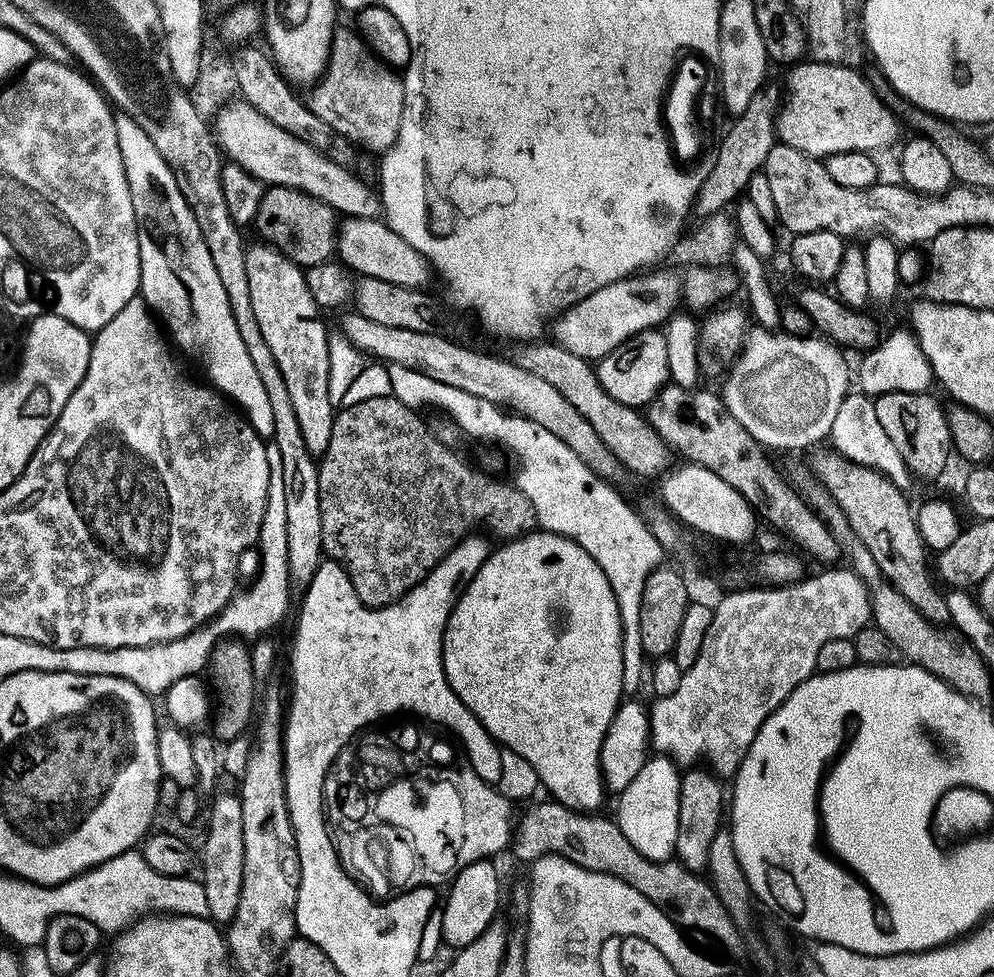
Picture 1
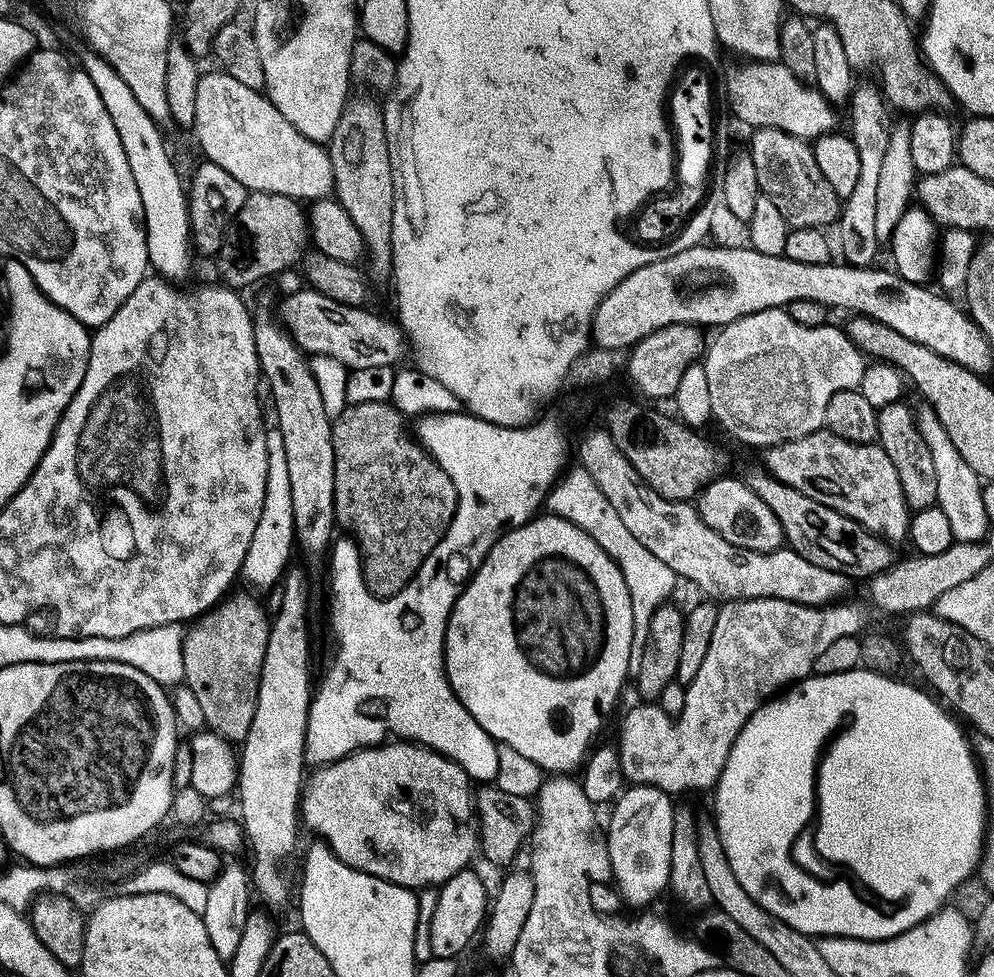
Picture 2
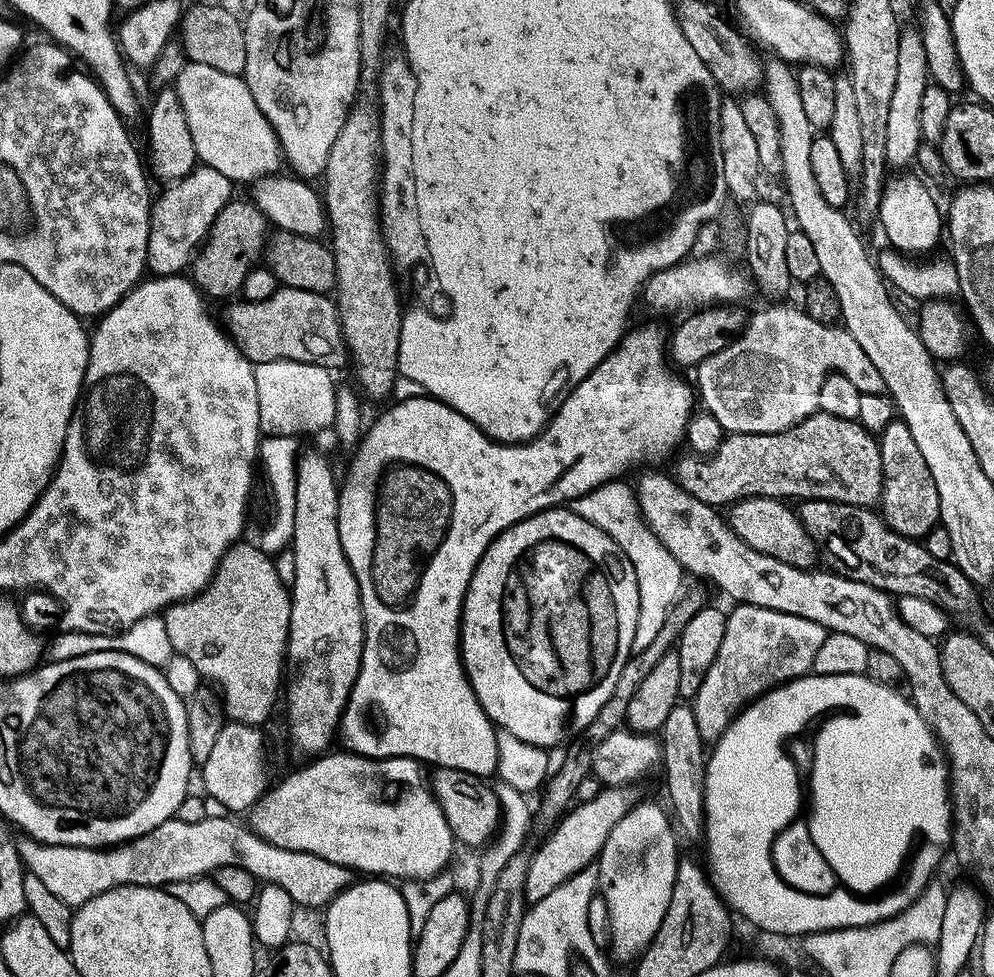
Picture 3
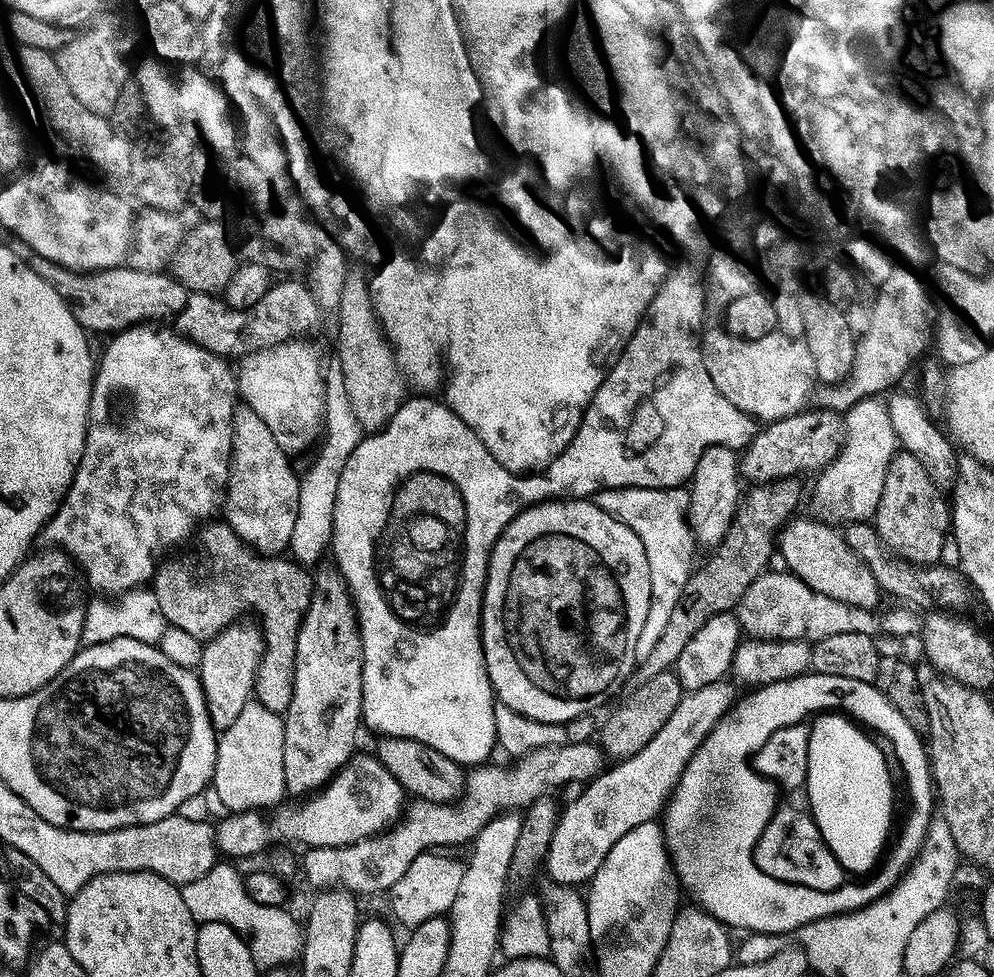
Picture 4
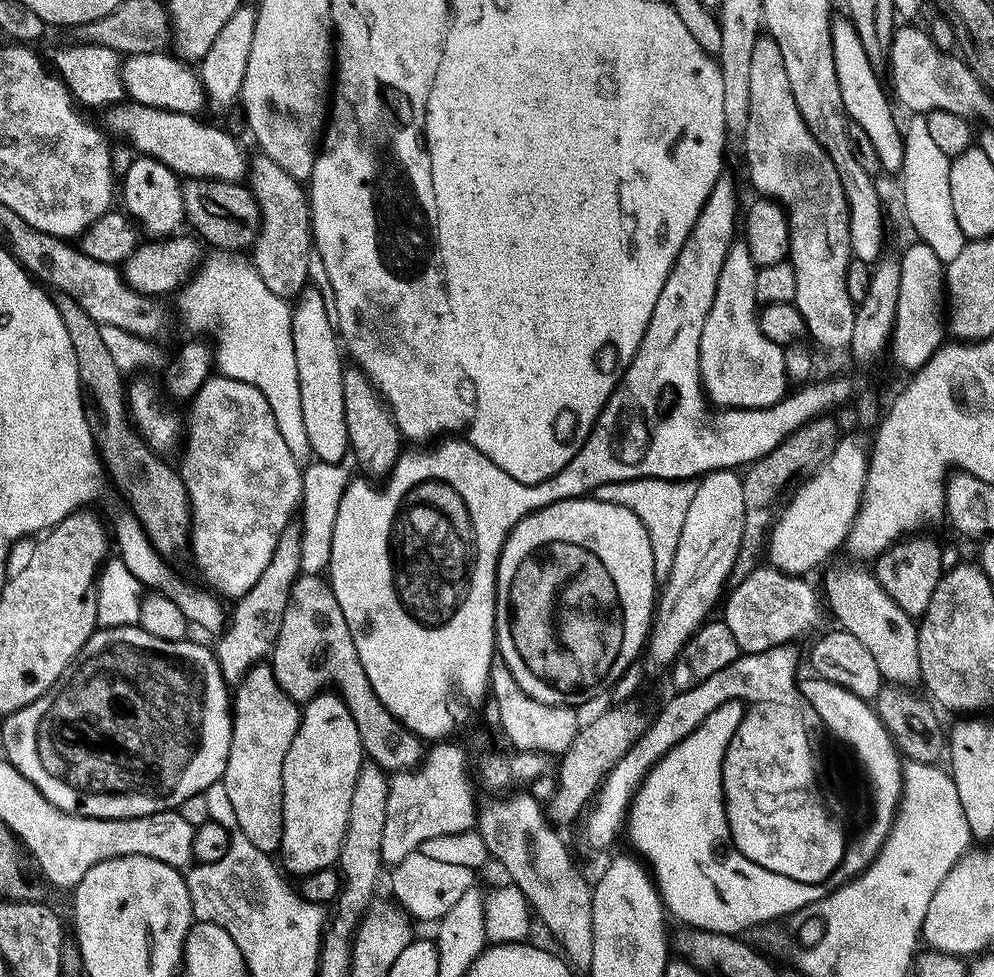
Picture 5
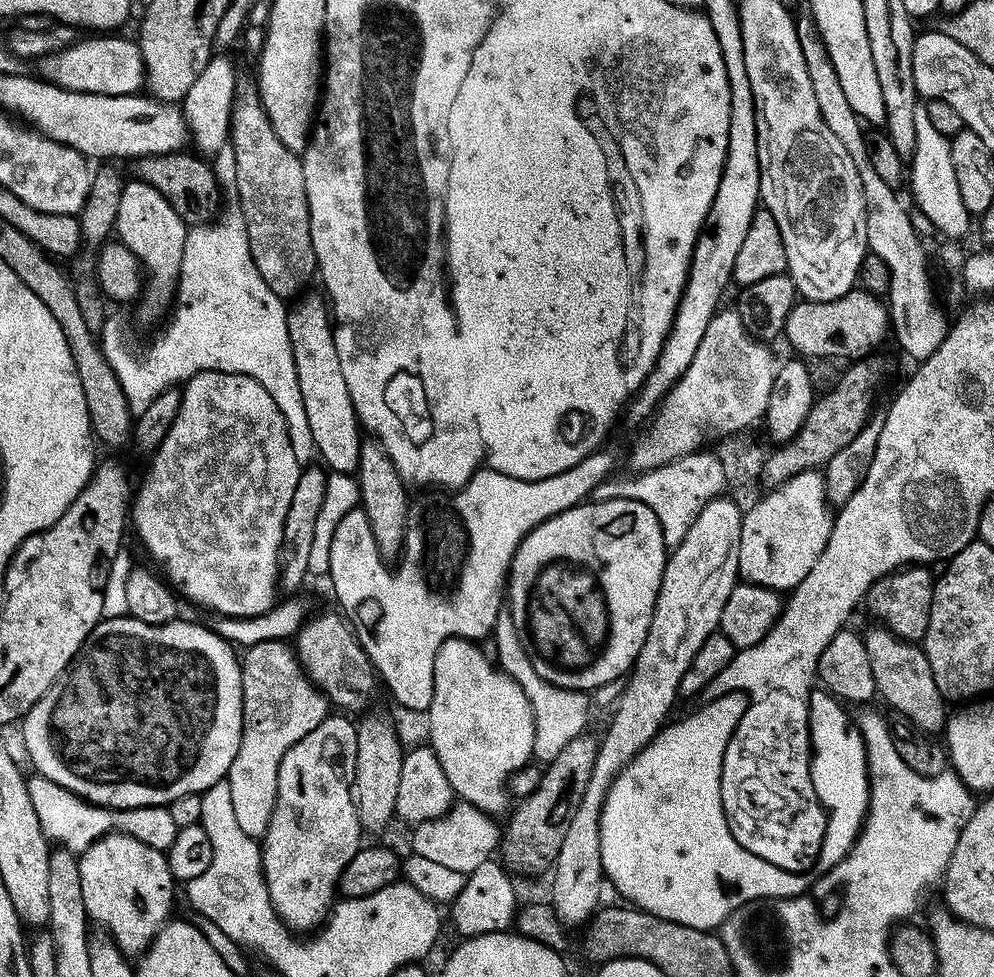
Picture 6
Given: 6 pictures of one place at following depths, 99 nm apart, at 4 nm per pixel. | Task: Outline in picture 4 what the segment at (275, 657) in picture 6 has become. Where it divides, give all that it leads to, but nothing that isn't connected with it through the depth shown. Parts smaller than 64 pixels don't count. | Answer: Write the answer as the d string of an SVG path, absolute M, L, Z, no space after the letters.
M249 702L229 728L219 733L210 788L211 791L218 794L218 798L222 798L229 813L254 812L265 810L264 808L268 807L271 809L285 799L285 797L283 798L286 796L284 786L284 721L277 713L266 710L261 704Z

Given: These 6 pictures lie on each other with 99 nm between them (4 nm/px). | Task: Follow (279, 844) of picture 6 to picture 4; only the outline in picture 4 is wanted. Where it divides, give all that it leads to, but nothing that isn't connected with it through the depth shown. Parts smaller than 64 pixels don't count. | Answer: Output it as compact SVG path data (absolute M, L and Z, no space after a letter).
M328 566L315 573L312 597L303 612L296 635L296 668L292 671L292 697L284 721L284 786L293 797L315 794L335 776L339 768L352 759L356 748L356 731L362 728L362 650L358 613L348 588L335 567Z

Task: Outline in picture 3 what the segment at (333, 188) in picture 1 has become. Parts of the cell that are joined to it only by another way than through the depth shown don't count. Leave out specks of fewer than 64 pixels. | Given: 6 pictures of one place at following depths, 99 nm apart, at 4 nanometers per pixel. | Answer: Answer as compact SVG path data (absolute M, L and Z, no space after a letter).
M188 62L178 74L174 87L186 113L186 126L190 126L190 138L194 138L196 158L201 165L213 167L233 182L251 182L281 171L278 138L262 110L258 110L258 102L254 102L254 94L250 94L243 78L222 73L212 66Z

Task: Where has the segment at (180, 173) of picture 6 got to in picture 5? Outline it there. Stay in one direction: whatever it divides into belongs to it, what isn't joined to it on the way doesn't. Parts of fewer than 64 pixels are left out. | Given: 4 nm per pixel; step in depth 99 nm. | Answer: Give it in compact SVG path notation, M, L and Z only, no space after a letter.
M185 179L182 184L182 202L184 218L189 228L205 245L213 244L213 249L221 252L243 253L251 249L260 233L260 207L252 196L251 187L230 180L194 180Z

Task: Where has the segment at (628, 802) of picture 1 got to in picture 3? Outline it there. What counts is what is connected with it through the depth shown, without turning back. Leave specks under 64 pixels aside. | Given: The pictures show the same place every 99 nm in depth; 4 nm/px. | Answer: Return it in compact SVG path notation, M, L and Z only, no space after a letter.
M633 803L612 830L598 857L598 892L608 907L608 932L612 935L612 952L620 960L635 961L658 934L670 890L674 890L677 833L669 813L656 804Z

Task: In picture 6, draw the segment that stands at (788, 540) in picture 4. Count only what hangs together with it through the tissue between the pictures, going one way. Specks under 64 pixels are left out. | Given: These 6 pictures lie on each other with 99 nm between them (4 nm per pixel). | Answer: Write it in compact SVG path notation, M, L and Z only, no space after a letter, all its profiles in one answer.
M872 626L862 639L869 654L876 691L909 724L925 734L940 734L945 731L946 701L935 685L930 662L919 643L904 640L883 626Z

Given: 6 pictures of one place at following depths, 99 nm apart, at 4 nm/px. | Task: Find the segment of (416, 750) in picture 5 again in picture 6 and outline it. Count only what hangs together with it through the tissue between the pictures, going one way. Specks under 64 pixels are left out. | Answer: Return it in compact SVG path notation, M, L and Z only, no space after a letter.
M339 611L324 612L321 616L316 617L313 615L295 635L294 651L296 657L300 660L301 668L308 673L309 680L328 697L335 707L336 704L340 707L337 709L343 710L348 714L360 711L360 713L363 713L365 711L363 708L367 706L368 699L371 698L376 684L378 688L378 677L375 668L372 667L370 658L366 654L366 650L360 644L360 641L356 639L355 631L353 631L347 619Z

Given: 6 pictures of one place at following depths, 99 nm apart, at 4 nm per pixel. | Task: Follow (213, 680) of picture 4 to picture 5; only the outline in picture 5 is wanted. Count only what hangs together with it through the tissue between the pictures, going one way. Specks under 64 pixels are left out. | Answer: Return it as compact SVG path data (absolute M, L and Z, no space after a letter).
M292 521L283 530L278 538L278 544L275 546L275 552L271 555L268 567L262 572L258 582L254 584L246 595L239 597L235 601L234 610L231 609L230 617L226 629L219 635L218 644L214 646L216 660L220 666L220 672L223 675L225 683L234 686L240 682L245 673L249 671L256 663L261 663L272 653L272 647L276 644L278 631L282 626L282 615L285 614L285 608L289 602L289 594L294 581L300 575L301 566L301 528L297 521Z

